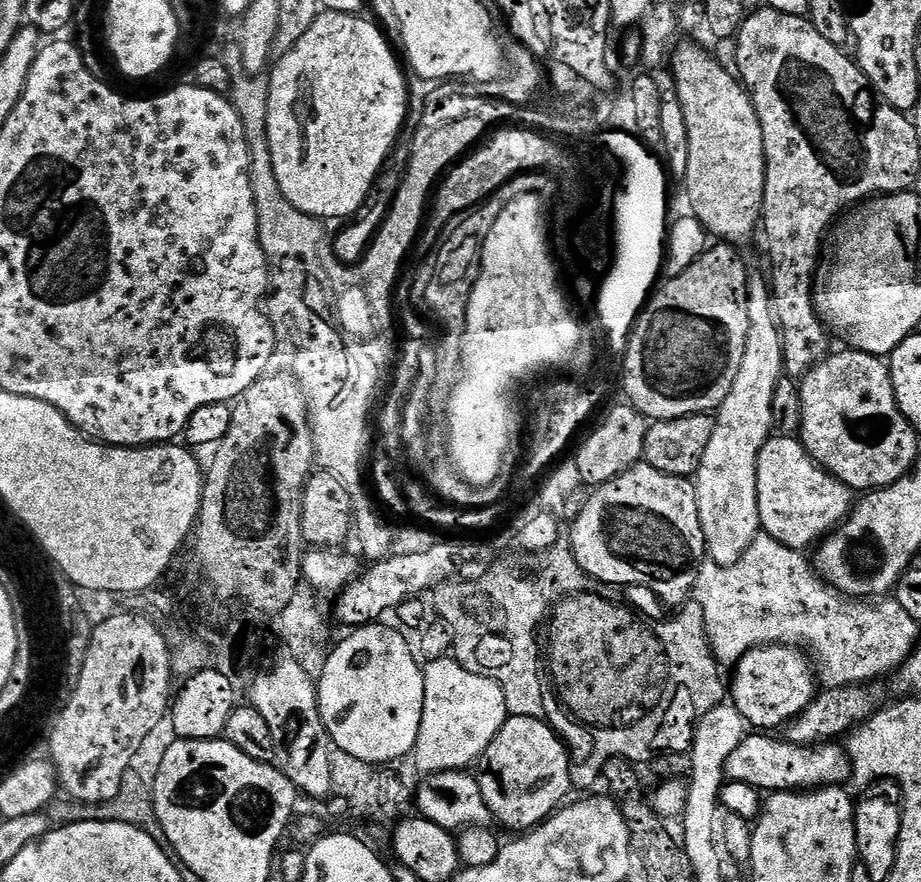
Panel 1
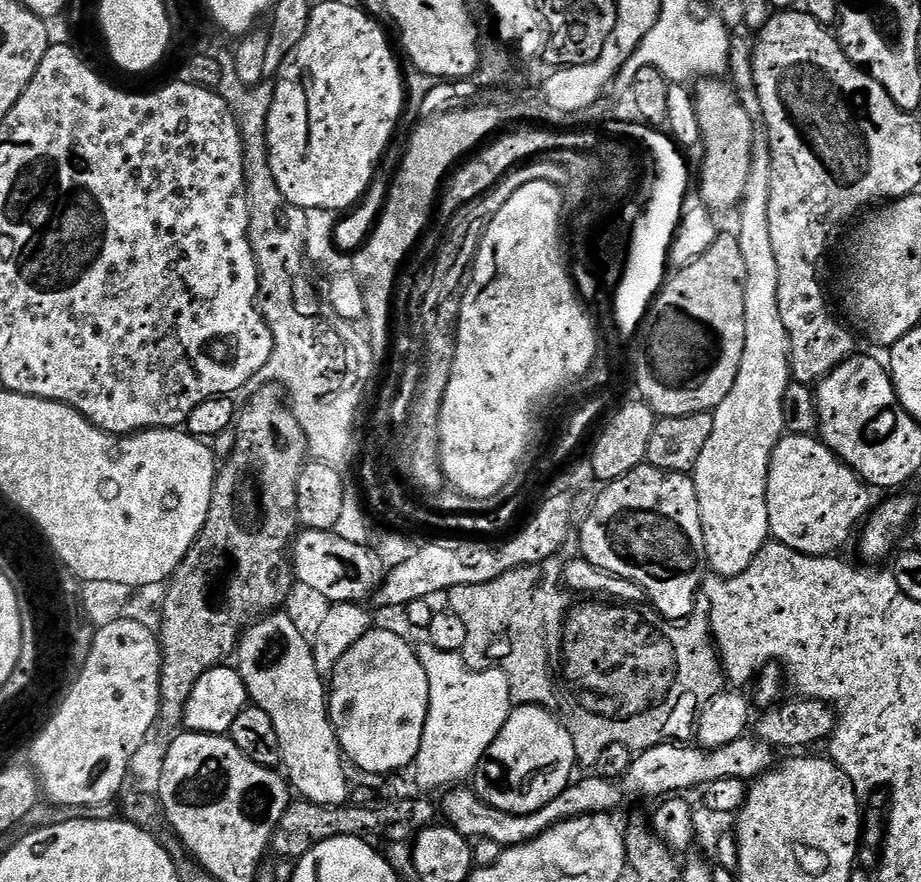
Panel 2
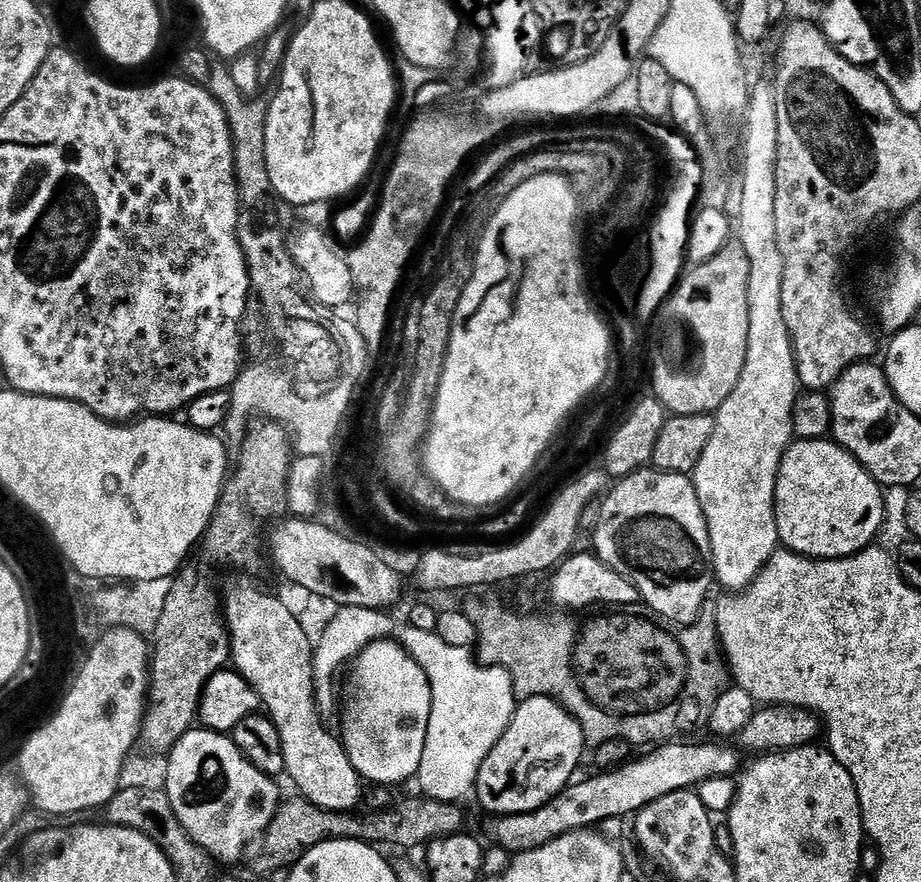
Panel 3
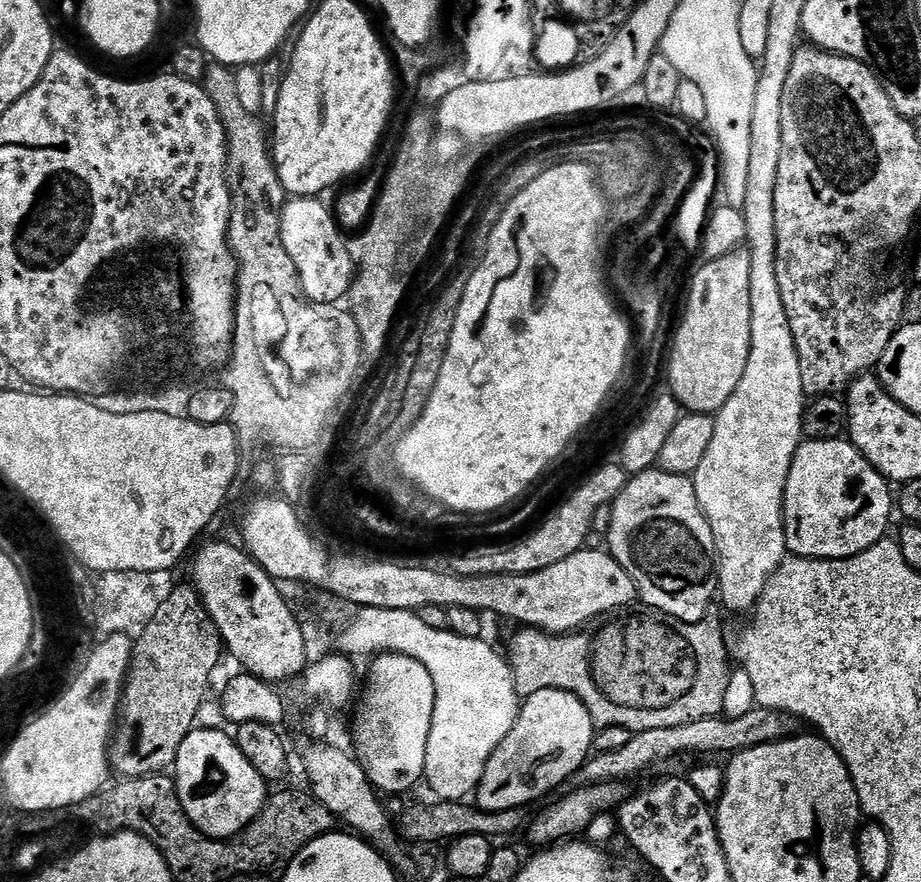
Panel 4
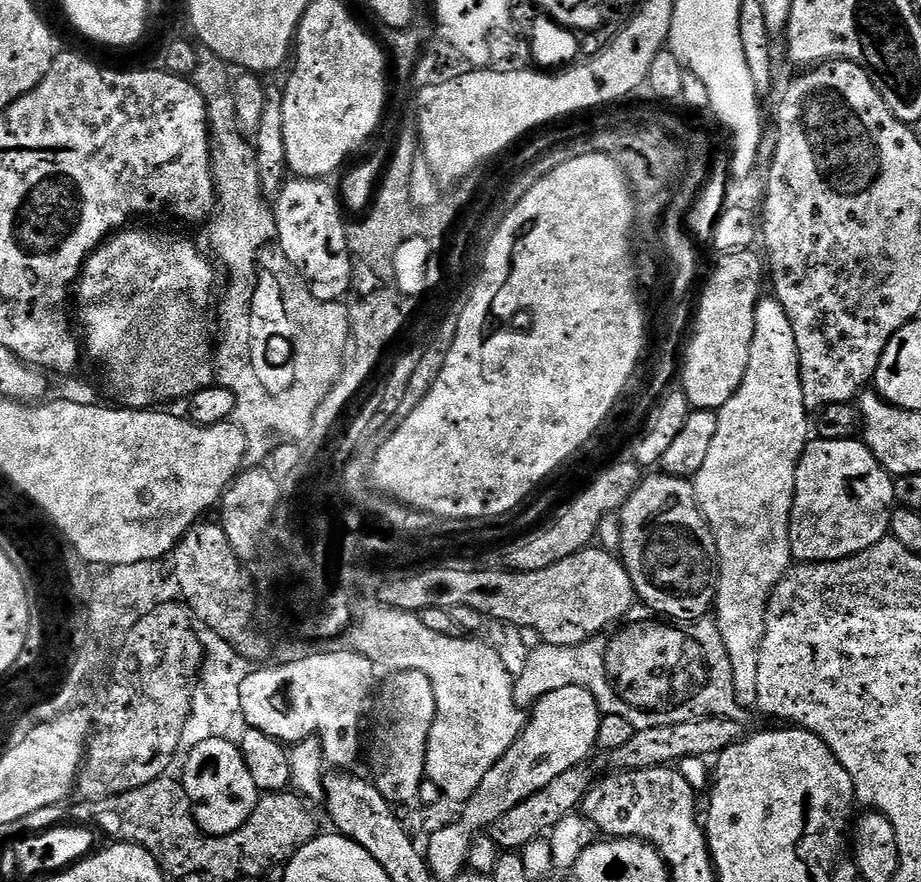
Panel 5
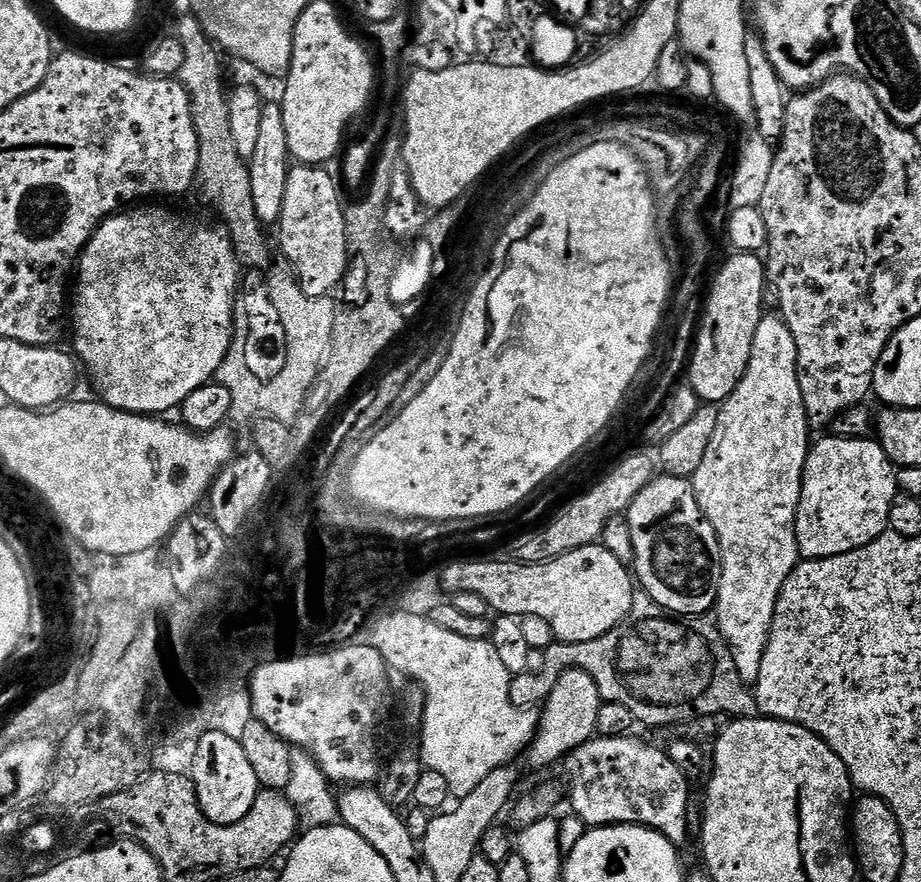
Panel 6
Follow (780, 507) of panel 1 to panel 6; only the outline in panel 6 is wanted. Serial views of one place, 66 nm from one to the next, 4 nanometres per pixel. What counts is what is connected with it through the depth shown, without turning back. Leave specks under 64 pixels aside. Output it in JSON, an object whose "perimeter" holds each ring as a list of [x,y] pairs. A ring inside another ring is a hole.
{"perimeter":[[[831,434],[821,436],[824,437],[817,444],[815,441],[808,450],[796,515],[798,550],[805,560],[834,558],[838,554],[853,552],[877,540],[888,528],[890,506],[898,495],[896,468],[879,439],[847,440]]]}

